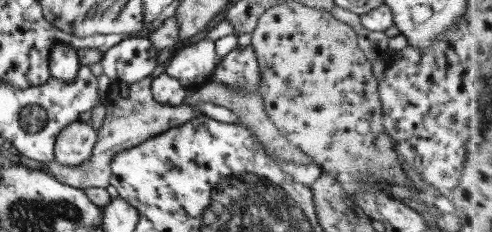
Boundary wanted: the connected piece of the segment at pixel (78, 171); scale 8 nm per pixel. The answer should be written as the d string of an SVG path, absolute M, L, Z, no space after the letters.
M151 73L136 82L113 81L109 84L109 105L102 125L96 131L96 143L91 156L80 165L68 167L55 161L47 164L49 174L62 185L69 185L75 189L90 187L105 188L111 178L110 164L117 153L132 149L151 137L156 137L171 126L181 125L191 118L201 116L199 107L192 107L185 103L177 106L163 105L153 99L150 85L155 73Z

